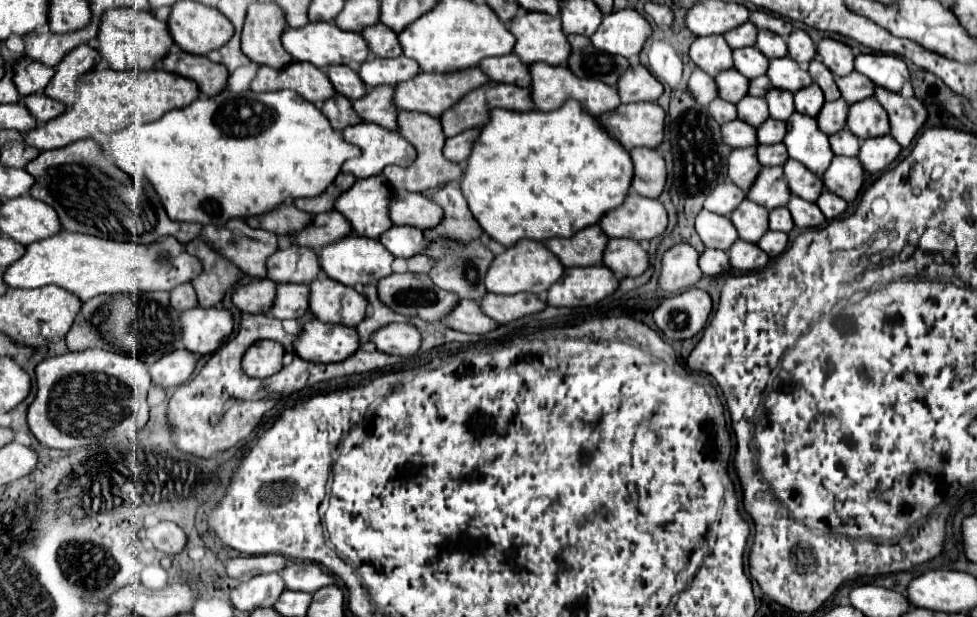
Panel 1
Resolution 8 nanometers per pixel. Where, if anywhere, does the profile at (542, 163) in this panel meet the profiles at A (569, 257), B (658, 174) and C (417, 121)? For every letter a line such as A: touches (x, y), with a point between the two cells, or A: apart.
A: touches (570, 235)
B: touches (633, 169)
C: touches (463, 172)

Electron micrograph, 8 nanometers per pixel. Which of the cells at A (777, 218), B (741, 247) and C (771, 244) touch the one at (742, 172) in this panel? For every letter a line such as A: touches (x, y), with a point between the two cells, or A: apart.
A: apart
B: apart
C: apart

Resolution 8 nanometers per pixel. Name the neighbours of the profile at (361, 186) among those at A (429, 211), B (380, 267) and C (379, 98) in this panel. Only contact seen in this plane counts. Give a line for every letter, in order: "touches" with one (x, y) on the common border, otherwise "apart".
A: touches (389, 210)
B: touches (365, 236)
C: apart

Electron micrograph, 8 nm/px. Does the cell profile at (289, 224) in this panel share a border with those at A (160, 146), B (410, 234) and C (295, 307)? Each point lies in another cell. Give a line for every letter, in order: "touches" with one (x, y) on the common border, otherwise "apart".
A: touches (270, 210)
B: apart
C: apart

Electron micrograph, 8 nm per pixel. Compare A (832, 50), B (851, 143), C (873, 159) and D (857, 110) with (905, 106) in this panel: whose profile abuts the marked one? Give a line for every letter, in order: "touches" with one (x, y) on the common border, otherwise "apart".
A: apart
B: apart
C: touches (895, 140)
D: touches (885, 111)

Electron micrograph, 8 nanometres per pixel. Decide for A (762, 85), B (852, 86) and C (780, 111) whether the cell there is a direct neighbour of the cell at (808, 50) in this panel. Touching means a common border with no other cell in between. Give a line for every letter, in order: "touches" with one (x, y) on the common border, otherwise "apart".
A: apart
B: apart
C: apart

